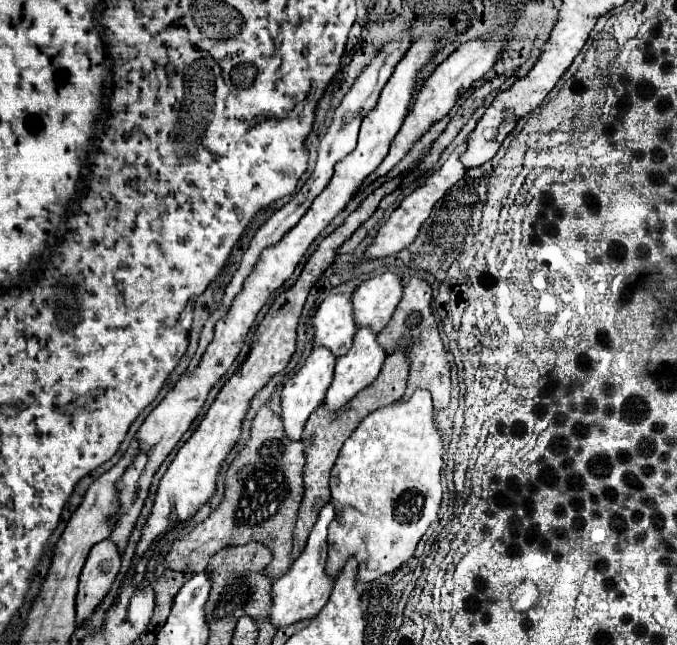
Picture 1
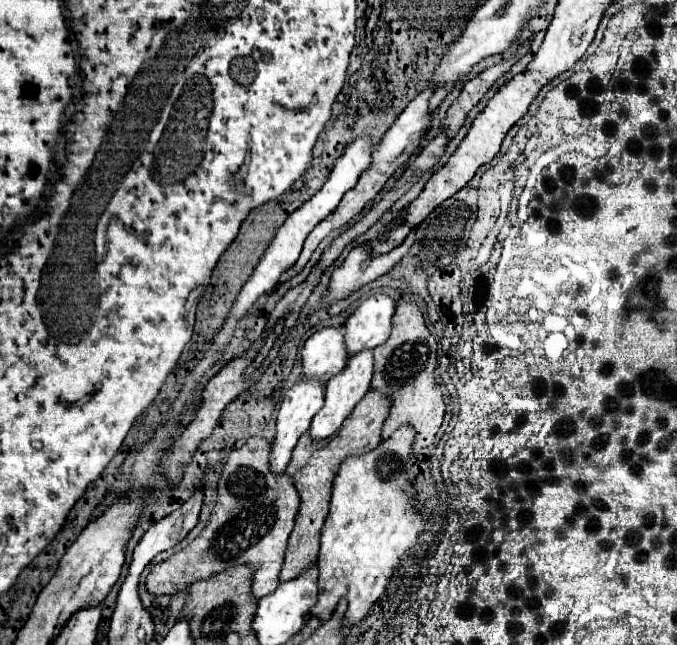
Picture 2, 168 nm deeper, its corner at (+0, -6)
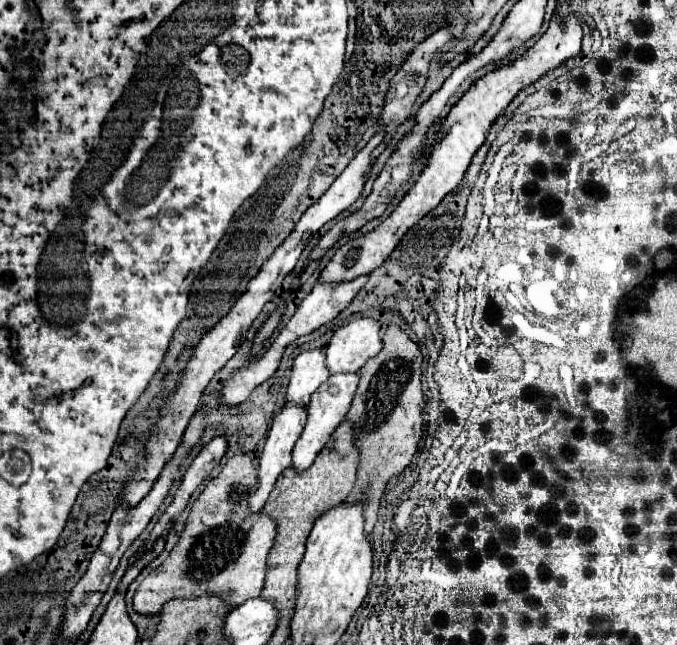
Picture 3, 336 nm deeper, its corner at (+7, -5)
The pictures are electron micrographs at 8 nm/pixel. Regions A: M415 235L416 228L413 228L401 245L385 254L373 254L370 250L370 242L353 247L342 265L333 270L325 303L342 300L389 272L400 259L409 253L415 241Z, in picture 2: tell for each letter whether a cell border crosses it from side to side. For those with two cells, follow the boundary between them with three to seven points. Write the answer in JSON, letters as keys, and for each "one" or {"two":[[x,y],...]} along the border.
{"A":"one"}

